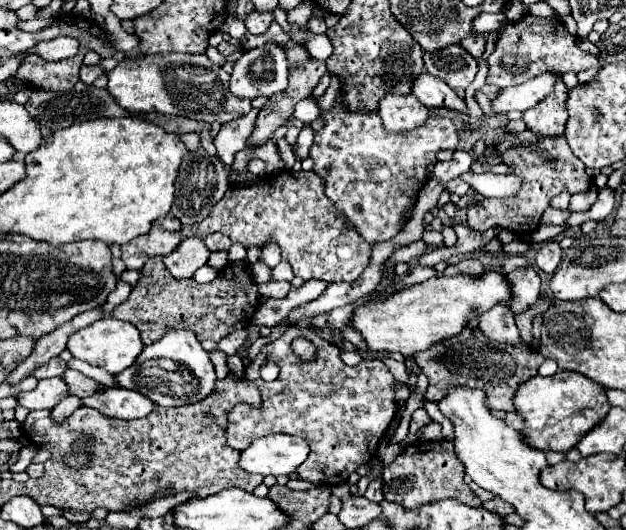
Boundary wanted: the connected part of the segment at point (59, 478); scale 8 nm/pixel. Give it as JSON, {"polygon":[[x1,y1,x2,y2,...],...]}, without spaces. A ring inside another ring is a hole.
{"polygon":[[228,374,226,380,216,382,214,396,180,408,154,406,148,416,138,420,116,420,102,416,94,408,78,408,58,424,52,420,50,410,30,410,24,420,24,436,38,448,50,450,52,458,44,464,44,476,26,488,28,496,32,496,40,506,50,504,58,510,94,510,96,506,104,506,108,510,130,510,128,504,132,500,136,506,148,504,152,494,166,488,172,488,174,494,194,490,198,498,218,494,230,486,252,492,262,484,262,476,254,476,238,468,240,452,230,448,224,436,226,416,240,402,258,408,260,392,254,384,234,380,232,374],[84,434,90,438,88,466,76,470,66,464,64,456,72,452,72,444,76,444]]}

